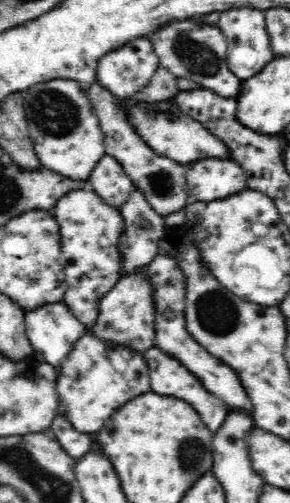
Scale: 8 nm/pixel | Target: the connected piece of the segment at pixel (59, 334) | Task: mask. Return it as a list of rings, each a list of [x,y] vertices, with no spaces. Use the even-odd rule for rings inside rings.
[[[63,301],[45,304],[31,311],[25,311],[26,334],[35,354],[40,354],[53,367],[61,366],[64,359],[73,351],[80,337],[87,333],[85,326]]]

